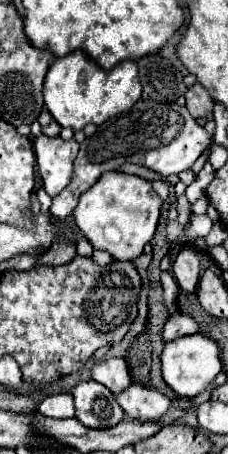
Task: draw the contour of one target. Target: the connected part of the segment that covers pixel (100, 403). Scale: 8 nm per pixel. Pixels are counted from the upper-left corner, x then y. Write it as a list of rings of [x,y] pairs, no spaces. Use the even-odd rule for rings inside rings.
[[[94,379],[80,381],[74,387],[72,397],[76,405],[76,419],[86,427],[114,427],[124,415],[112,391]]]

